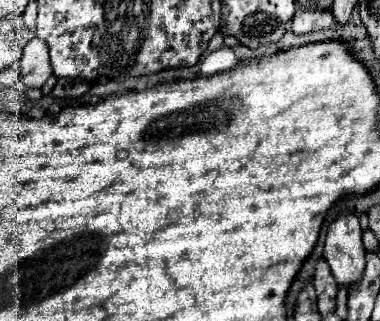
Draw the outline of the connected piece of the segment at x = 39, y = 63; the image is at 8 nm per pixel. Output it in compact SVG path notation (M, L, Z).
M34 38L28 42L24 56L20 60L20 72L22 72L22 82L34 88L42 88L44 82L52 76L48 44L44 40Z

